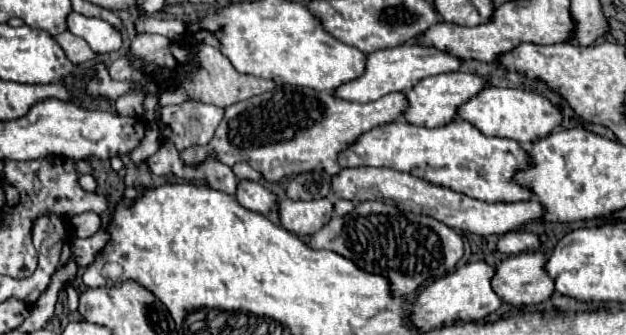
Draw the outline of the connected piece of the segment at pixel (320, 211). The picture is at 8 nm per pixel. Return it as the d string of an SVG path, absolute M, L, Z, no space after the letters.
M281 199L277 209L281 215L281 225L299 237L317 233L335 211L329 199L313 199L313 201Z

